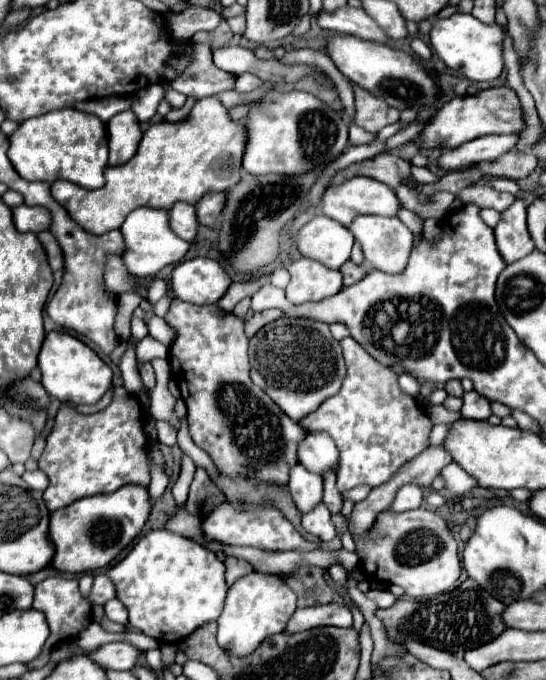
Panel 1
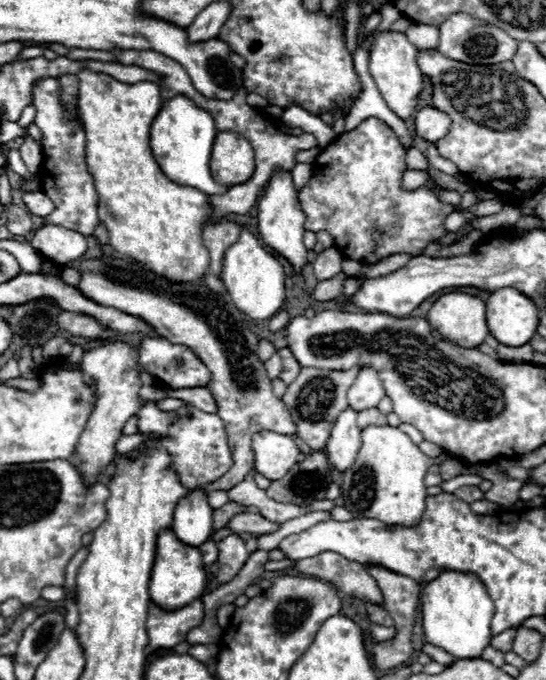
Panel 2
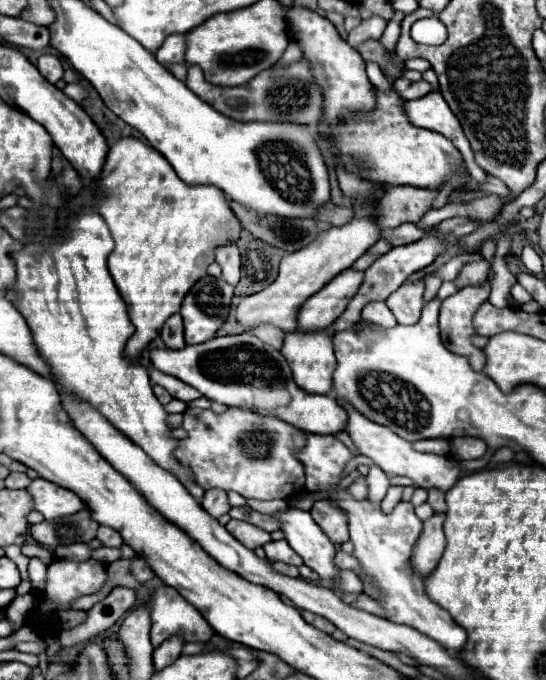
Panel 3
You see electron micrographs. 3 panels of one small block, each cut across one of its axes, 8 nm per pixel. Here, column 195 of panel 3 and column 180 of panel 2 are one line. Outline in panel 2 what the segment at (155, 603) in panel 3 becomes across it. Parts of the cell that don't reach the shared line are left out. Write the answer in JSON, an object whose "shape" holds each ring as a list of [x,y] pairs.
{"shape":[[[194,600],[190,606],[178,610],[162,610],[154,602],[148,604],[148,646],[146,654],[154,654],[158,650],[172,648],[186,640],[190,628],[198,626],[204,618],[204,604],[202,600]]]}

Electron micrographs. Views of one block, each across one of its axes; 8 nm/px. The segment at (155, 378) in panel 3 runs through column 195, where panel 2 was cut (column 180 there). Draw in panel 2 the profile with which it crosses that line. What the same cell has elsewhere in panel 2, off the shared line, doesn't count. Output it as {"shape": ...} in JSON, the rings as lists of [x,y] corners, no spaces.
{"shape":[[[162,386],[162,390],[166,392],[166,396],[170,398],[178,398],[184,400],[186,404],[198,406],[200,410],[206,412],[216,412],[216,402],[210,394],[210,390],[206,386],[196,386],[196,388],[180,388],[180,390],[172,390],[170,386]]]}

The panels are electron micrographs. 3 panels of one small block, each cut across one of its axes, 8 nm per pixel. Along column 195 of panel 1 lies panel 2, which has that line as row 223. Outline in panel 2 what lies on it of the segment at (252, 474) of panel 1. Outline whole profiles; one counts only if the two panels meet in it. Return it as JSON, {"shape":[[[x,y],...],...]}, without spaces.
{"shape":[[[380,118],[364,120],[356,130],[334,138],[314,158],[312,178],[298,192],[306,214],[304,228],[330,232],[344,258],[354,258],[364,264],[398,252],[422,254],[430,240],[446,232],[444,218],[452,208],[438,202],[426,188],[404,192],[400,188],[404,170],[404,148],[392,128]]]}

